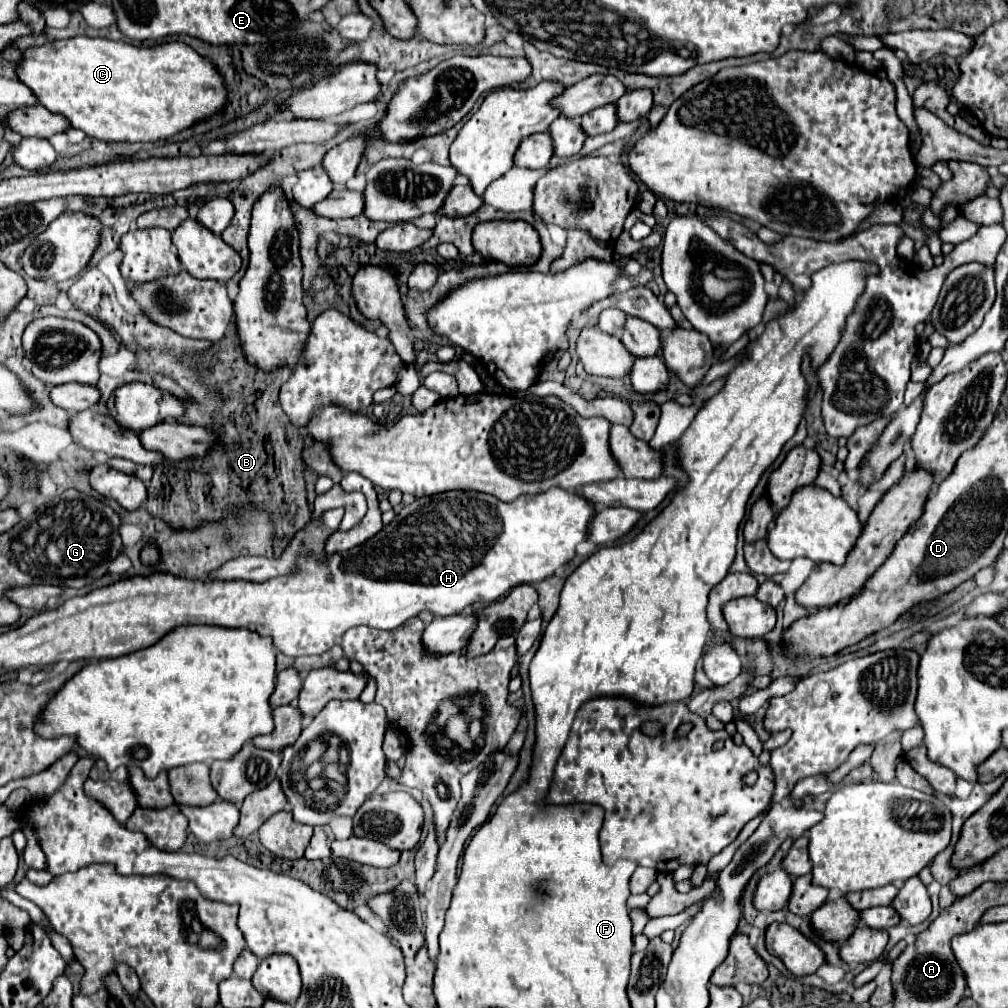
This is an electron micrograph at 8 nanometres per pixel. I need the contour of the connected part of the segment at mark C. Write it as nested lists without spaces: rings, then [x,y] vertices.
[[[72,37],[60,39],[52,45],[30,47],[22,53],[16,65],[18,79],[30,87],[40,105],[52,113],[64,115],[72,127],[82,129],[90,139],[100,141],[160,141],[194,125],[196,121],[216,113],[226,99],[224,79],[214,65],[200,57],[190,45],[170,41],[154,47],[138,47],[126,41],[112,41],[102,37]]]

